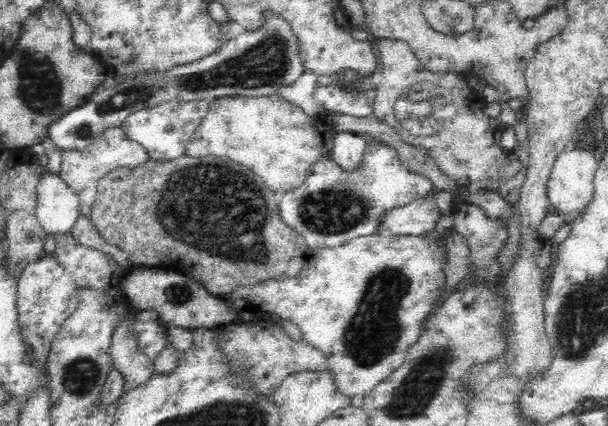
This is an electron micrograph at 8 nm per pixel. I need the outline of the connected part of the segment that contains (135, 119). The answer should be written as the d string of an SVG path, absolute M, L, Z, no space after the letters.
M170 99L150 108L136 110L122 121L120 127L127 138L138 142L148 152L149 158L165 163L185 156L188 142L209 110L209 100Z

